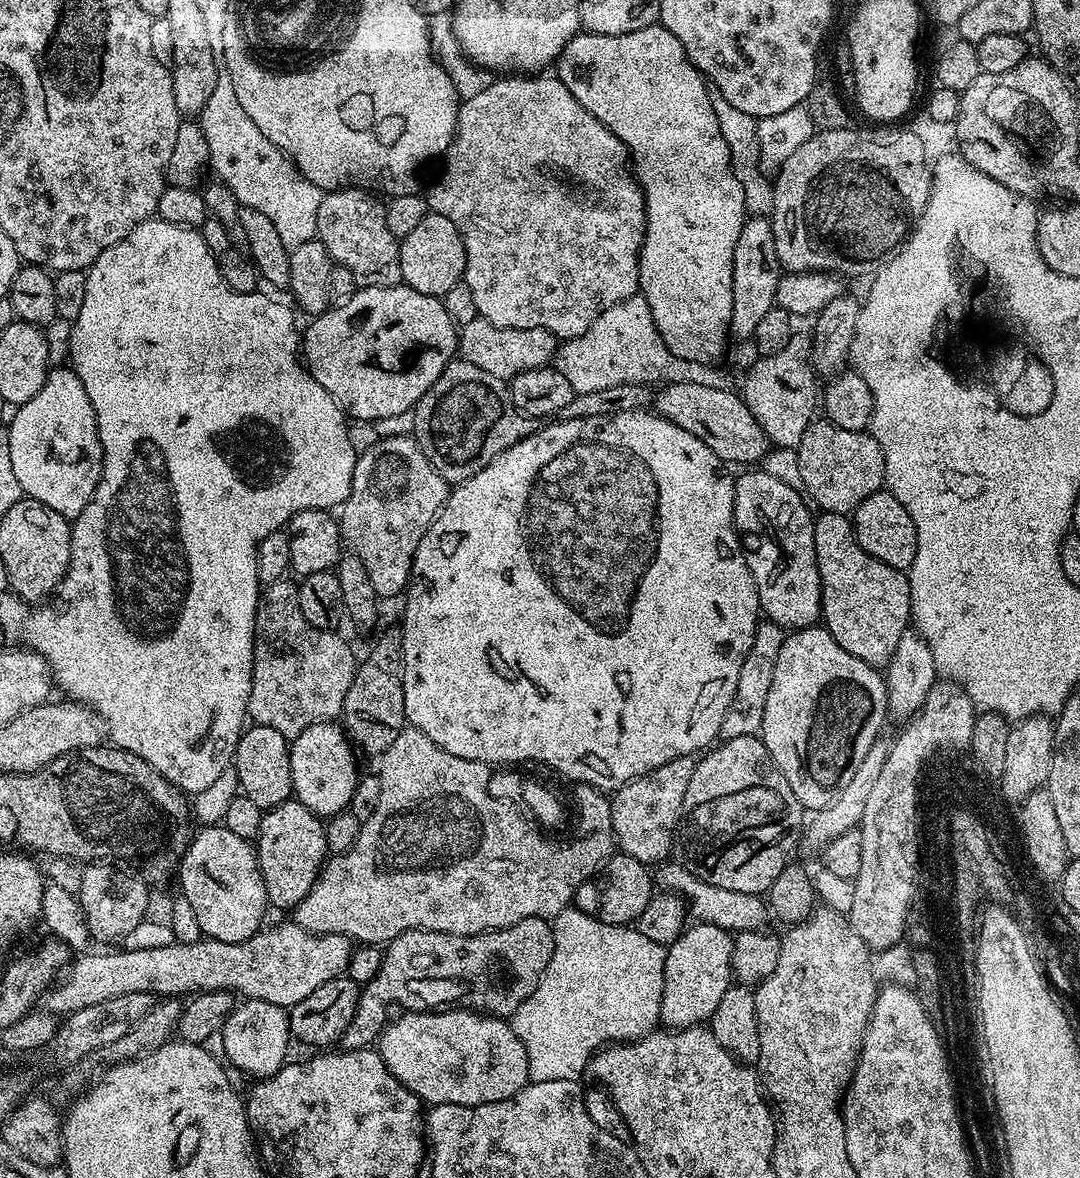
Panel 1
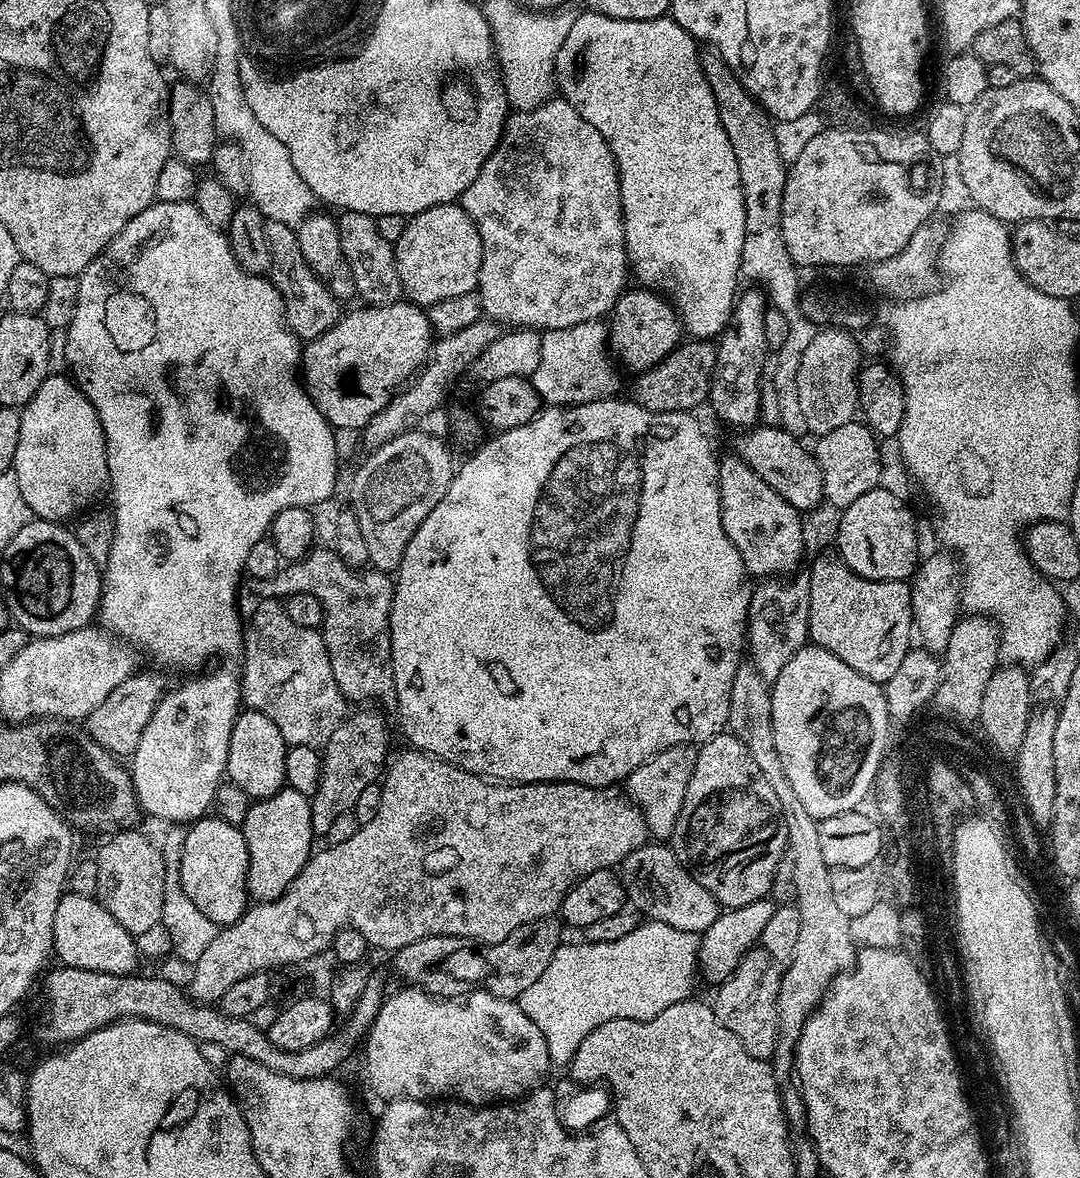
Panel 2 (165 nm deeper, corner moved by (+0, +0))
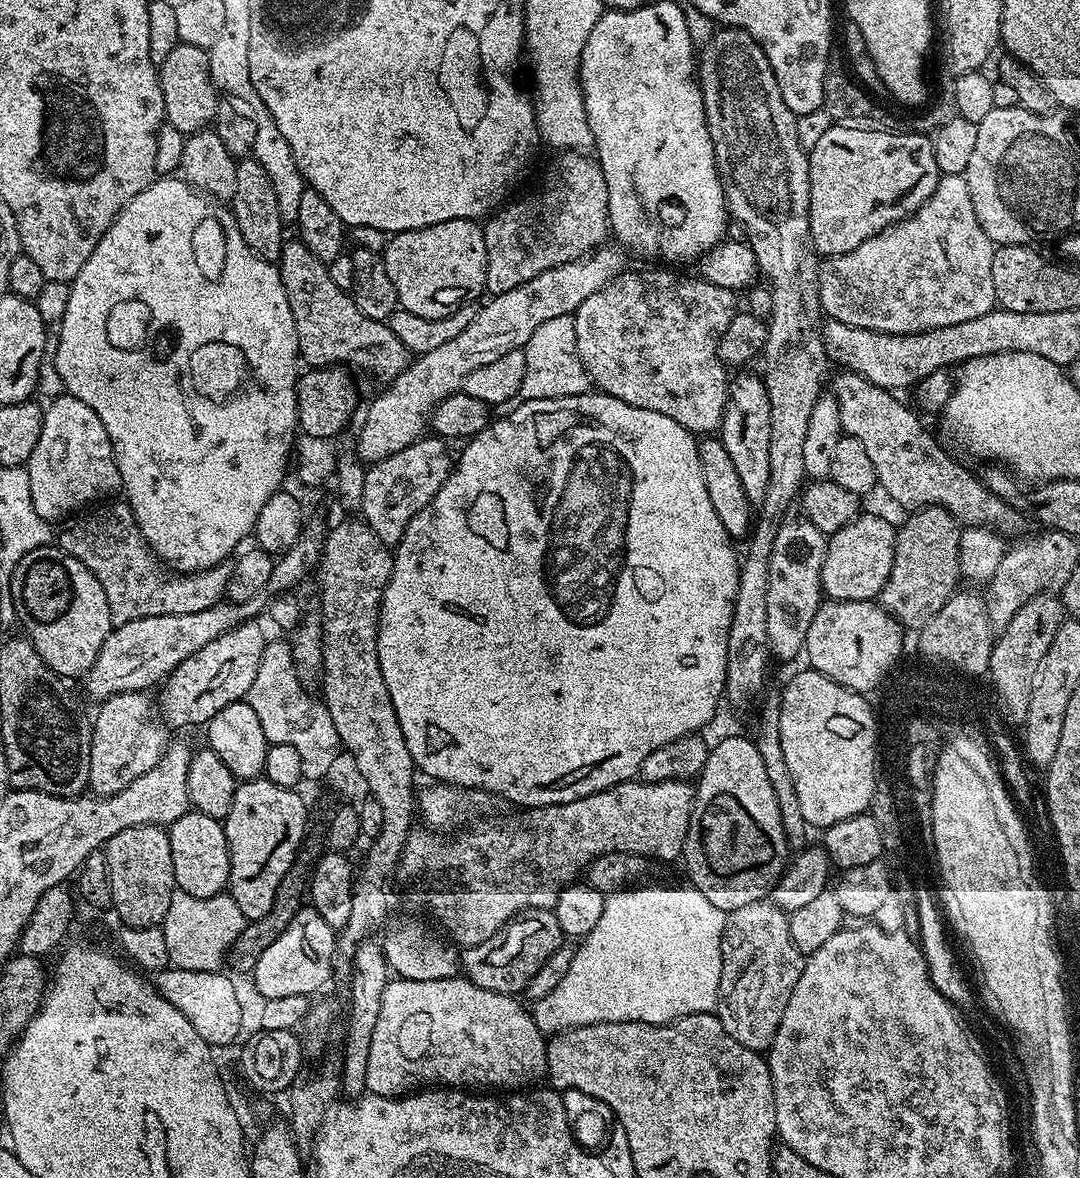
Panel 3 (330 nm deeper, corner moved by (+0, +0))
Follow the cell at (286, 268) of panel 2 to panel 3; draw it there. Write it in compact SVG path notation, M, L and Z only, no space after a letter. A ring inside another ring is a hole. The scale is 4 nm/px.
M298 238L287 239L283 244L282 254L277 263L282 278L283 289L286 290L287 302L290 312L294 317L295 329L298 333L299 354L301 361L312 368L327 368L329 366L347 366L349 369L368 368L368 376L379 386L387 386L396 378L410 363L410 353L394 334L394 330L388 328L383 320L366 318L362 310L358 310L355 300L347 292L343 292L338 286L334 286L333 280L328 273L328 266L310 250Z

